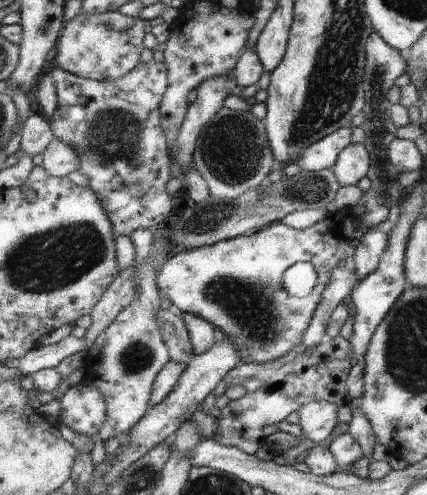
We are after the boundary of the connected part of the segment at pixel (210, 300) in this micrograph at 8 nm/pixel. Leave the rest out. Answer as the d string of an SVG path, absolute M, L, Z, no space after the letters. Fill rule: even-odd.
M344 207L335 213L327 212L323 221L307 229L295 229L277 222L250 236L239 236L212 246L172 253L158 273L158 288L173 303L177 312L199 315L213 327L222 330L225 338L229 337L237 345L245 363L267 363L287 357L287 353L304 346L305 332L322 304L323 293L331 283L331 273L337 265L343 265L343 261L352 260L363 243L363 237L369 233L370 228L361 223L365 213L364 210L360 212L360 207ZM298 263L311 263L319 280L315 289L302 298L292 296L284 286L285 272Z

